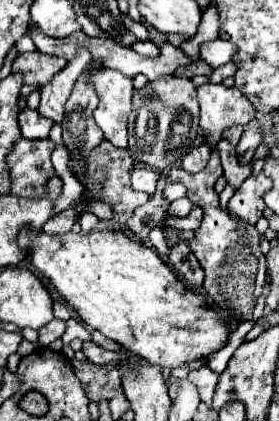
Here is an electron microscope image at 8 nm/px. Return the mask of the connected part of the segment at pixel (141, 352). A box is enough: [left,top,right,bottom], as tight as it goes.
[17,227,227,367]

